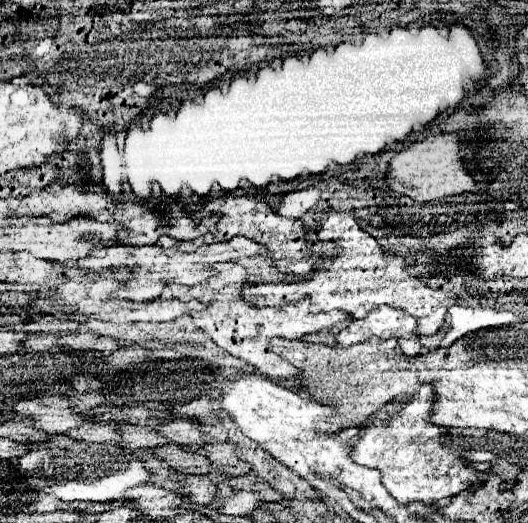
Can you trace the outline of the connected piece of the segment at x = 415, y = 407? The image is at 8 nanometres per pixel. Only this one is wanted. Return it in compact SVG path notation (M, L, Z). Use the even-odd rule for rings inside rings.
M425 384L421 394L405 402L385 404L371 416L365 434L353 444L353 460L369 468L379 468L385 488L401 504L413 500L437 504L441 498L463 492L463 484L469 484L477 476L471 462L461 454L471 448L471 440L449 434L445 426L435 426L431 422L433 404L435 392L431 384Z

